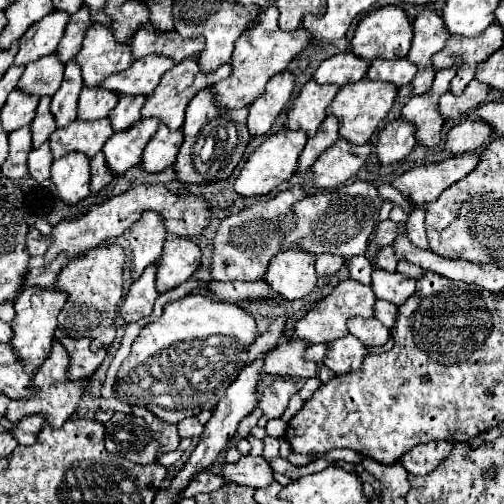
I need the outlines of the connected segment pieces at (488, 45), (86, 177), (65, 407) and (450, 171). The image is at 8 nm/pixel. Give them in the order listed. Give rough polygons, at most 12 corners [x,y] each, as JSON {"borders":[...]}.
{"borders":[[[491,23],[479,37],[449,37],[431,57],[435,69],[461,67],[451,81],[459,95],[475,69],[503,47],[503,27]],[[67,153],[51,167],[67,203],[87,197],[89,157]],[[59,341],[33,375],[41,387],[23,403],[59,429],[79,407],[87,381],[71,381],[71,357]],[[479,153],[415,167],[391,185],[417,205],[467,177]]]}

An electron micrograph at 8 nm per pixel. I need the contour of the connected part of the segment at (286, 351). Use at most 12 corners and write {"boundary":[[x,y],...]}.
{"boundary":[[305,341],[279,343],[265,359],[265,373],[315,377]]}

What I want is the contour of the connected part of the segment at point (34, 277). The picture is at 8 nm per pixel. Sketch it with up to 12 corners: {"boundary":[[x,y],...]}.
{"boundary":[[63,253],[55,261],[33,257],[25,277],[25,285],[49,289],[65,265]]}

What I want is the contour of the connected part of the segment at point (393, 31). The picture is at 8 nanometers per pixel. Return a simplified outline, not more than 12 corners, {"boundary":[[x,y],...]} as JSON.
{"boundary":[[397,5],[361,19],[351,51],[367,61],[405,57],[413,29]]}

